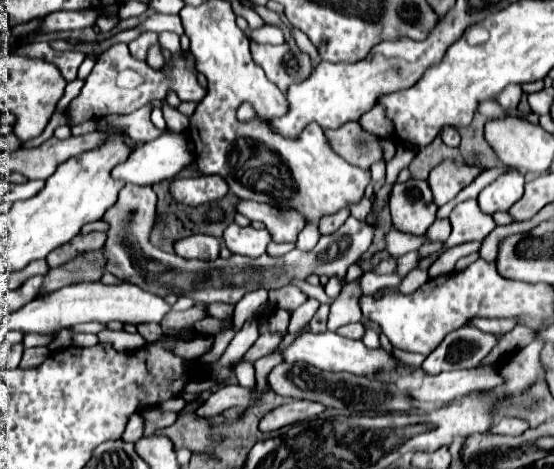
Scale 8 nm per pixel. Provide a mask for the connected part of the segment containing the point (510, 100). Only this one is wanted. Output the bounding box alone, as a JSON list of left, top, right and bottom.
[498,85,522,113]

